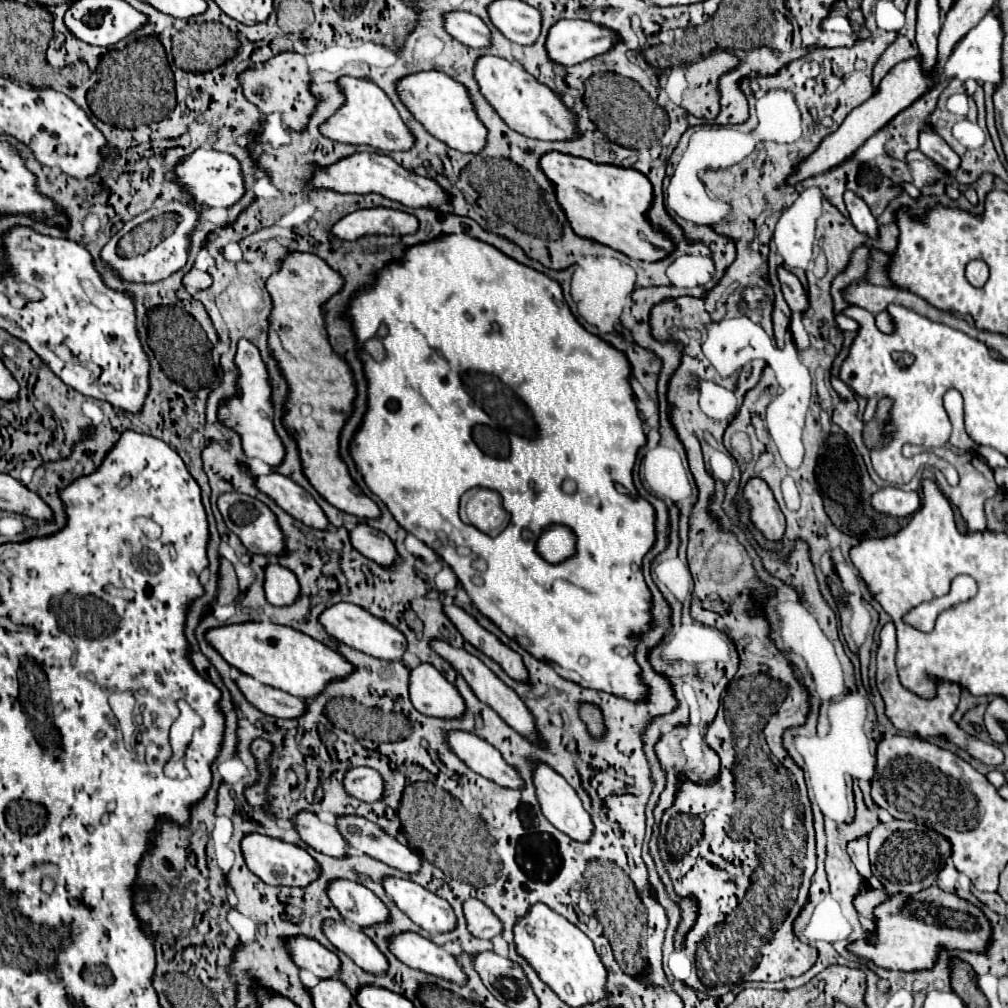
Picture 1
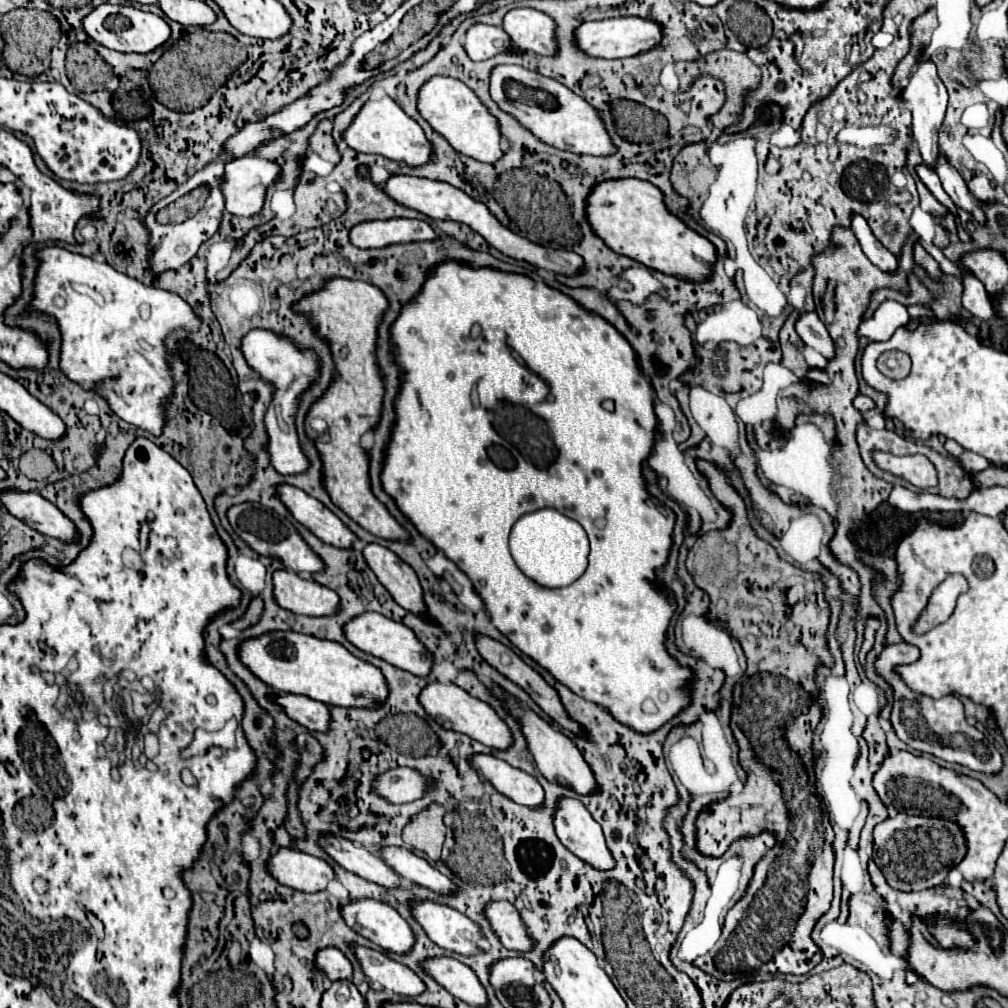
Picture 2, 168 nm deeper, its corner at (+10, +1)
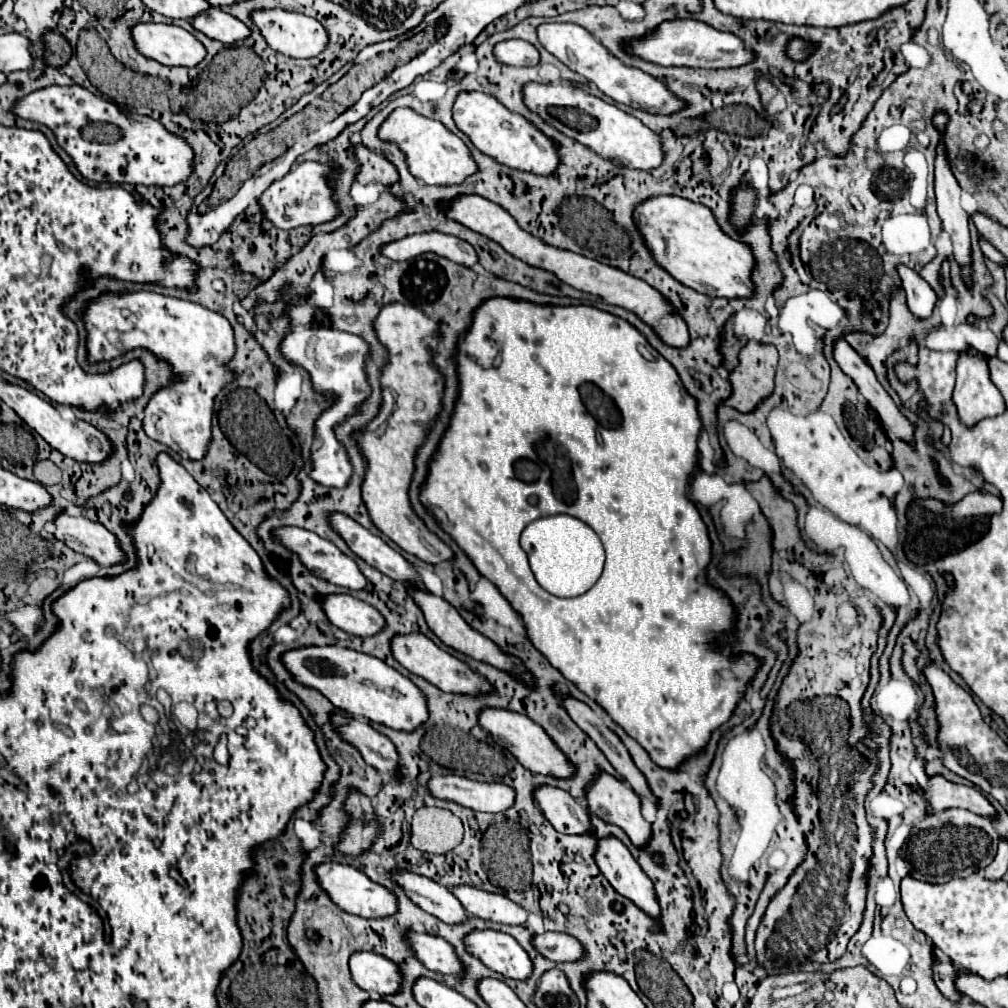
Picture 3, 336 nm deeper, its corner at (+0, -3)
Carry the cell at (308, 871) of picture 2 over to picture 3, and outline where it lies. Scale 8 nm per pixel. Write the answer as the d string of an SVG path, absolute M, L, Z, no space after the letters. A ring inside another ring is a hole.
M321 862L315 866L315 874L317 874L317 882L321 886L321 890L345 912L349 914L357 914L357 916L363 916L363 918L381 918L381 916L389 916L393 914L393 910L397 910L397 904L395 904L395 896L371 882L361 870L349 866L349 864L339 864L339 862Z

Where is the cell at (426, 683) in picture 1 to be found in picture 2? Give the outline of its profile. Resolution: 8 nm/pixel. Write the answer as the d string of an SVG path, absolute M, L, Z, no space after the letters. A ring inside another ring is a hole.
M433 682L421 692L419 702L427 710L427 714L431 714L435 718L435 722L443 728L463 732L463 734L475 738L477 742L491 746L495 750L509 750L513 746L513 734L511 734L509 726L505 724L505 720L495 712L495 708L483 700L473 698L471 694L467 694L463 688L459 688L455 684Z

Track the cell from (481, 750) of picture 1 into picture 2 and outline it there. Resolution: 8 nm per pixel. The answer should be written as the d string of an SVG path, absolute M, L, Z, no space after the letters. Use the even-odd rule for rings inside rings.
M475 754L471 756L471 764L479 774L483 774L503 796L515 800L517 804L529 808L541 808L545 802L545 790L537 782L535 776L513 768L511 764L489 756L489 754Z

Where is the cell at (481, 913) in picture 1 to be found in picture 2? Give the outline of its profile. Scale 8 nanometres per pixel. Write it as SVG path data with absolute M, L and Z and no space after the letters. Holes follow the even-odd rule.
M491 902L485 908L485 914L487 914L493 930L497 932L497 936L505 944L505 948L517 950L517 952L533 950L535 942L527 934L527 926L519 918L519 912L515 910L513 904L509 904L509 902Z

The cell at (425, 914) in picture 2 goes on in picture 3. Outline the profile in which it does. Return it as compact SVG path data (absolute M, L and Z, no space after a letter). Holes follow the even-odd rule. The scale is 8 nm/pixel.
M475 928L463 938L463 944L469 954L505 978L523 980L531 974L533 964L527 952L509 934Z

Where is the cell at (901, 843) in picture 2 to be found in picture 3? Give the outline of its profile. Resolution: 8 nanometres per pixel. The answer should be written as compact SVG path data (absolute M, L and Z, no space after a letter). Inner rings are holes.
M949 808L937 814L925 816L913 826L907 840L907 860L911 864L911 878L929 884L943 884L953 878L967 878L977 870L983 870L997 852L999 834L989 818L977 816L969 810Z

